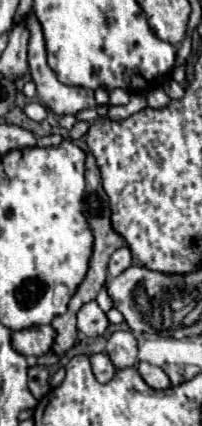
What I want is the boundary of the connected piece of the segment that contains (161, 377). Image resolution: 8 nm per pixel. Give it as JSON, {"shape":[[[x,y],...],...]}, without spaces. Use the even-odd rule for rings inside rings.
{"shape":[[[138,362],[138,374],[142,376],[142,380],[154,388],[154,390],[166,390],[170,386],[170,378],[166,376],[166,372],[158,366],[152,366],[148,362]]]}

